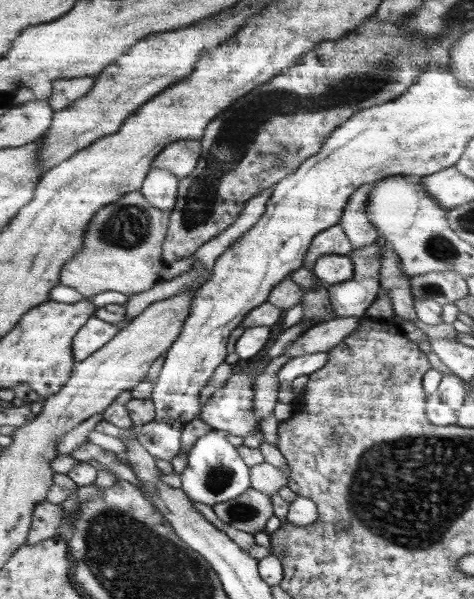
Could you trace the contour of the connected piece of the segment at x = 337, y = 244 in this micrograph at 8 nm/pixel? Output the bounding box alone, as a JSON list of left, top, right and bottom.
[305,224,354,272]

